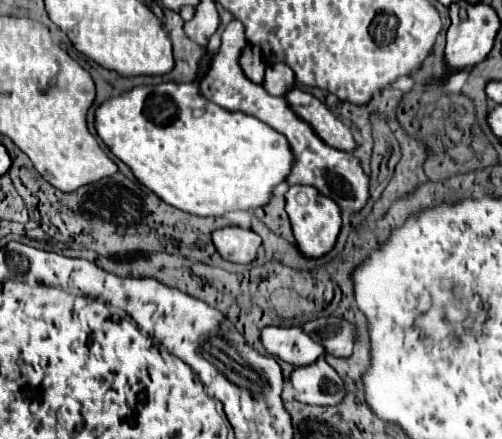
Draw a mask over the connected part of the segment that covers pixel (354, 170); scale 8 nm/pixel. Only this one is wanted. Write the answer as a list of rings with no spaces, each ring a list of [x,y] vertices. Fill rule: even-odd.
[[[233,19],[221,35],[219,53],[211,59],[209,71],[199,81],[201,93],[209,101],[221,105],[223,109],[249,113],[249,115],[261,119],[263,123],[267,123],[269,127],[273,127],[275,131],[279,131],[281,135],[285,135],[285,139],[289,141],[289,149],[293,153],[291,173],[287,175],[286,180],[283,182],[287,187],[290,188],[292,185],[297,184],[313,185],[323,195],[329,195],[331,199],[335,199],[341,209],[351,207],[351,209],[359,211],[361,207],[365,207],[365,203],[369,199],[369,177],[363,173],[359,161],[351,153],[343,153],[343,151],[337,151],[337,149],[321,143],[317,139],[317,135],[311,131],[311,127],[307,127],[307,123],[299,121],[293,115],[293,111],[289,109],[289,105],[285,103],[283,97],[269,95],[261,85],[251,83],[243,75],[237,59],[239,59],[239,53],[245,45],[247,45],[247,39],[243,35],[243,25],[237,19]]]

